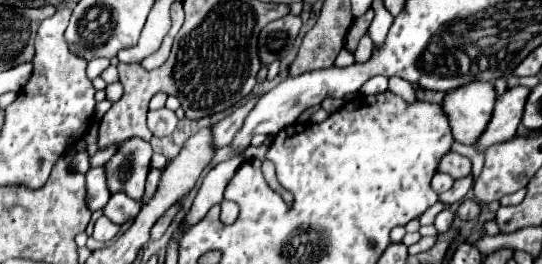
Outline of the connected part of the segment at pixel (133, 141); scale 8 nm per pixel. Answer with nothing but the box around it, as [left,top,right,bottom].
[105,137,153,199]

